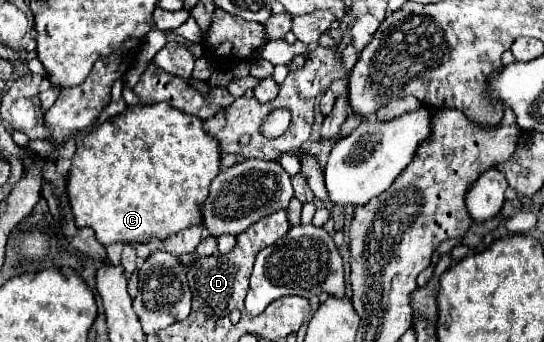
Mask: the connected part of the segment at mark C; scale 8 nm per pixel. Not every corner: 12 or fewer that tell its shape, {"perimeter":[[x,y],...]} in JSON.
{"perimeter":[[169,103],[77,141],[67,197],[101,245],[201,225],[219,143]]}

